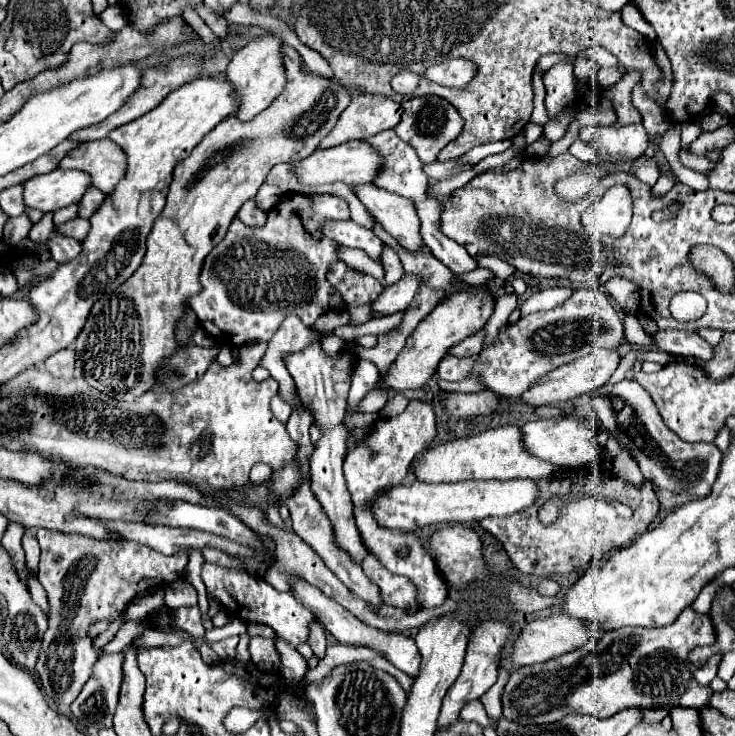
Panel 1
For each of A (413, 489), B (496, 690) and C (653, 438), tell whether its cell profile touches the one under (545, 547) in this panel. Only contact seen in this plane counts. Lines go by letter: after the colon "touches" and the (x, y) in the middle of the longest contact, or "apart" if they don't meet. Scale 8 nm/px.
A: touches (520, 510)
B: apart
C: touches (653, 490)

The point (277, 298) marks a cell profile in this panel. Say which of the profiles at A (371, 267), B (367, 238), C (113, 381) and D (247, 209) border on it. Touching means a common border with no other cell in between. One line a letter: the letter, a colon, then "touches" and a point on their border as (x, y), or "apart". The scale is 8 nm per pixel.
A: touches (337, 252)
B: touches (329, 236)
C: touches (203, 261)
D: touches (252, 225)

